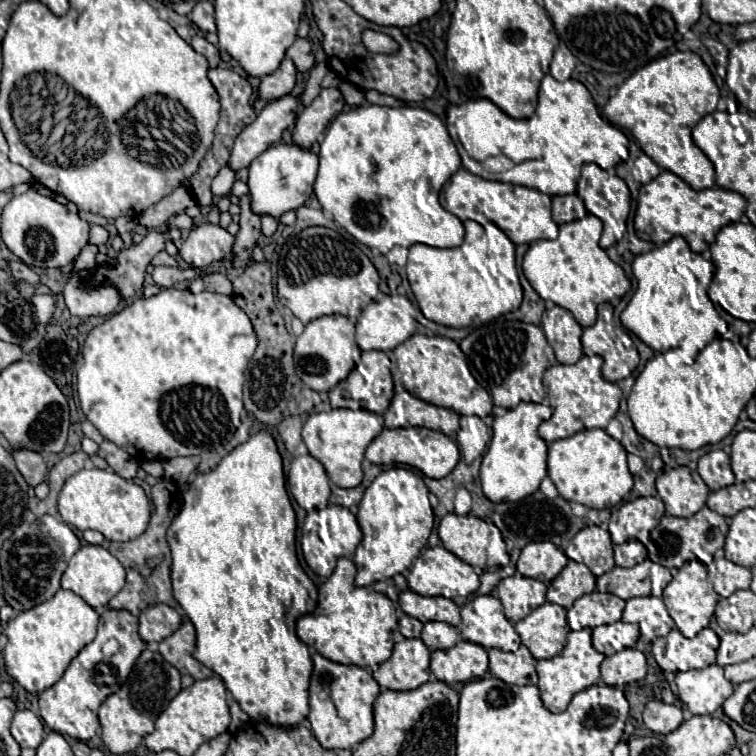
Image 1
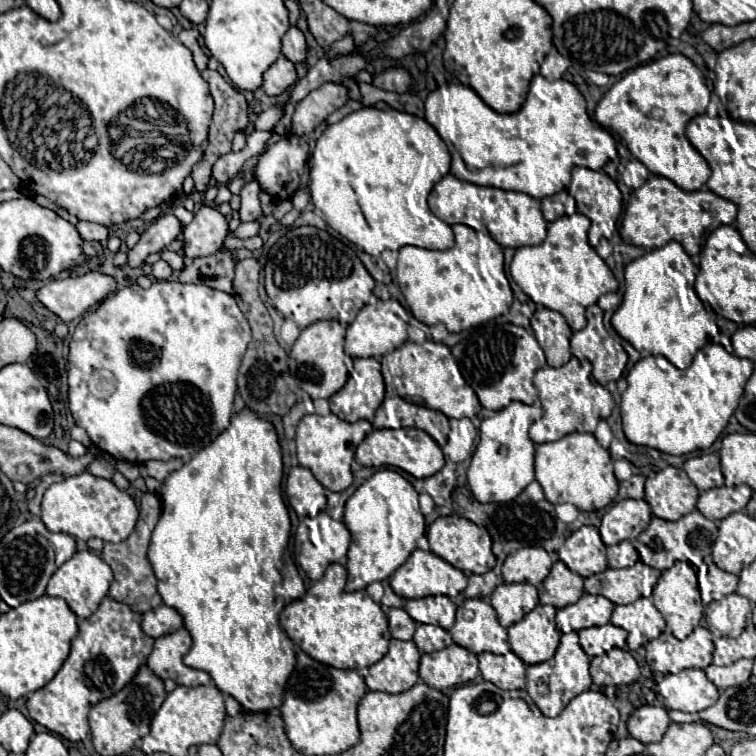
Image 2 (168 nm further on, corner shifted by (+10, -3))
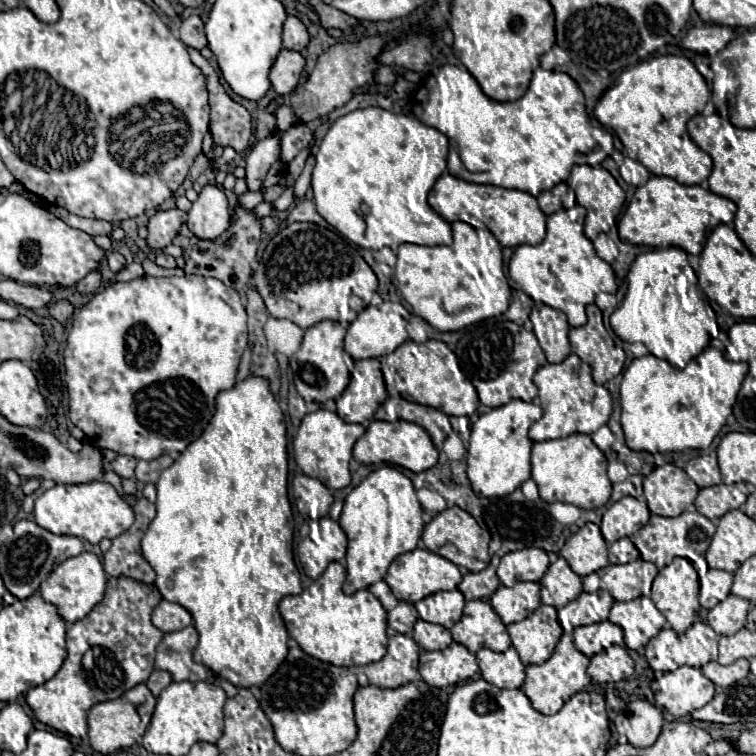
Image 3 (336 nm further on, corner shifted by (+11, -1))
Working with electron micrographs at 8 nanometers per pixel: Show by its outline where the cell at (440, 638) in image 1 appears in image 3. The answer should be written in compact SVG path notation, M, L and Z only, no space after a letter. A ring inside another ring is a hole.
M418 620L414 624L412 638L422 650L444 650L446 646L452 644L450 630L446 630L444 626L438 626L438 624L424 622L424 620Z

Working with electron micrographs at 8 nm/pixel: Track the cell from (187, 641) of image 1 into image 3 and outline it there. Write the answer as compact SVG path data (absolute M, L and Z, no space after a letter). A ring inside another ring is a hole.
M194 626L168 632L156 648L156 668L168 670L176 682L214 682L216 676L210 672L210 668L192 660L196 644L198 632Z

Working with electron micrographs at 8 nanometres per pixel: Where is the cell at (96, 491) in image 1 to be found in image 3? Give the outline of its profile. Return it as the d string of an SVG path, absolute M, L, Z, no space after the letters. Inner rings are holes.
M106 482L90 484L58 484L36 498L34 520L52 534L68 534L98 544L102 538L116 538L134 522L132 508Z

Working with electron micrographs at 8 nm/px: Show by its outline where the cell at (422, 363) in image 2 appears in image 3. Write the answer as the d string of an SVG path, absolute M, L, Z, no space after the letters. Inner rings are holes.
M430 339L419 344L406 340L398 350L380 357L379 361L391 396L409 396L414 402L438 408L448 416L470 416L480 404L476 388L460 370L457 356L442 341Z

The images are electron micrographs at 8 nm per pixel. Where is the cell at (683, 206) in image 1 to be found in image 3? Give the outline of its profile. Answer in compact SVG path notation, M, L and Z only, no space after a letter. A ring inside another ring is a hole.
M652 176L640 186L618 222L620 240L652 248L676 246L688 254L700 254L704 240L718 224L728 224L736 214L736 204L700 186L686 186L666 176Z

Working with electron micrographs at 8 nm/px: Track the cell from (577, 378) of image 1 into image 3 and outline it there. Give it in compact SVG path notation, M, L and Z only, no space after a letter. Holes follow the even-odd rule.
M570 354L560 364L546 364L534 374L538 386L538 398L542 407L542 418L530 426L530 440L542 442L552 438L566 438L574 432L592 434L604 426L612 414L610 392L592 380L592 368L584 364L576 354Z

